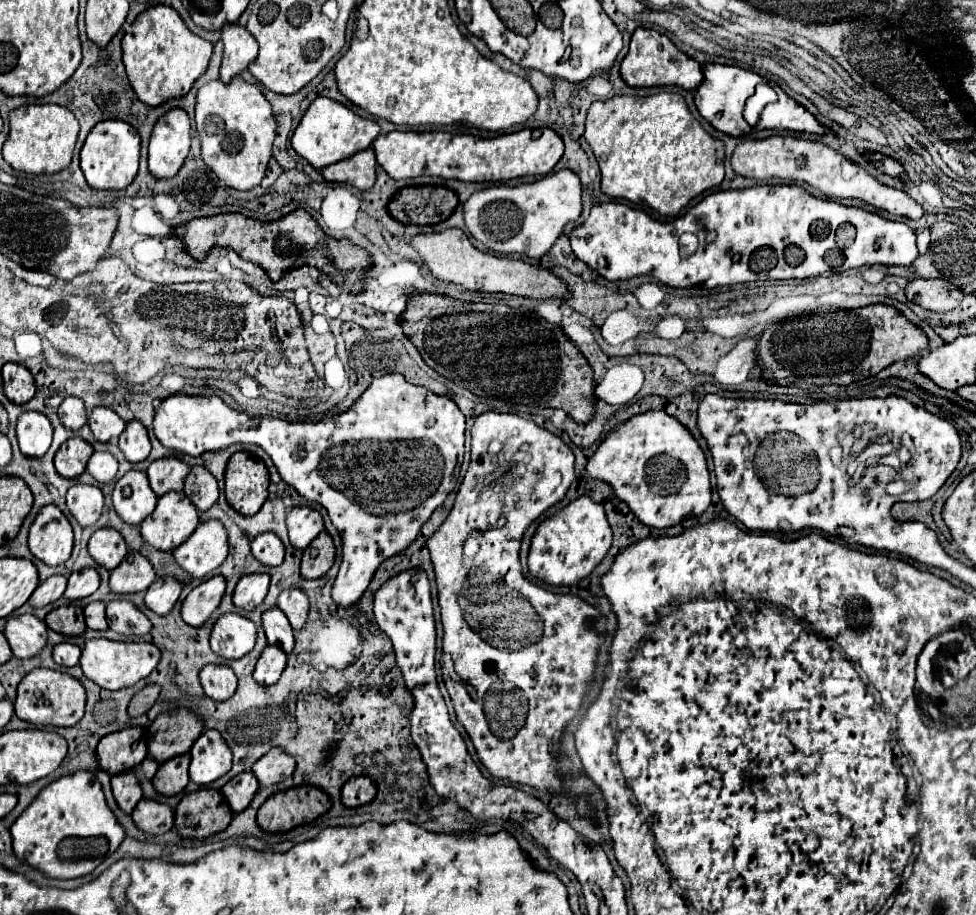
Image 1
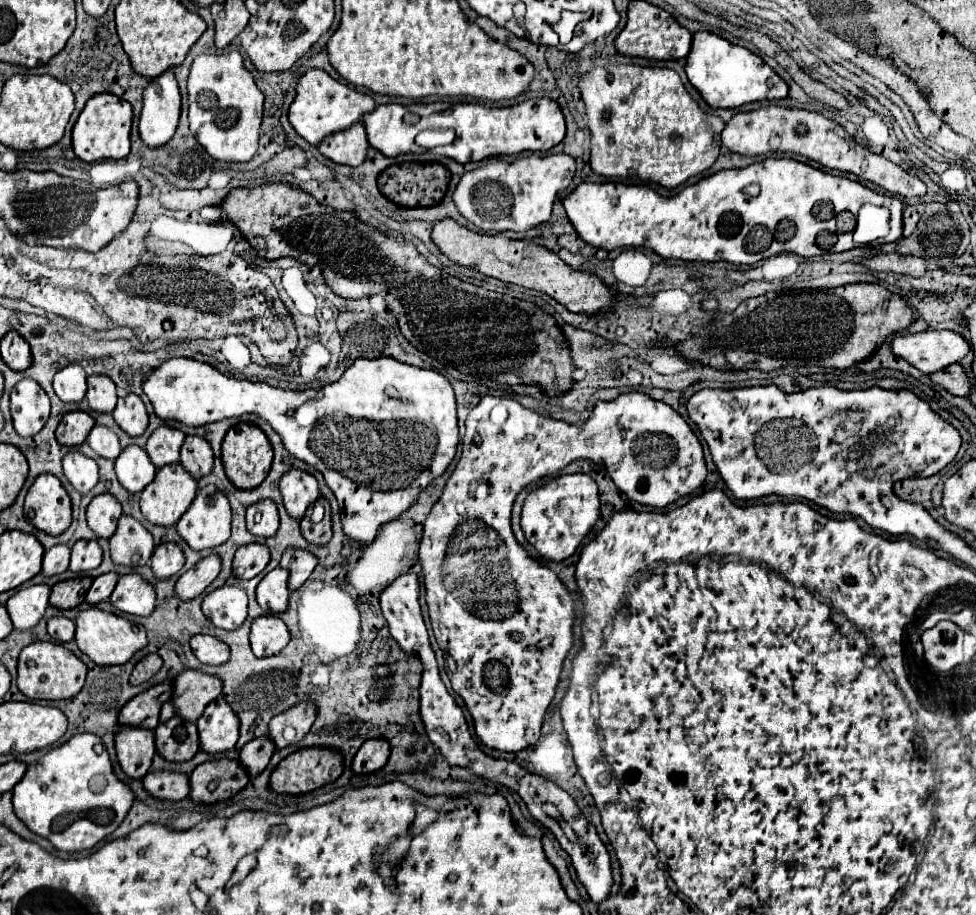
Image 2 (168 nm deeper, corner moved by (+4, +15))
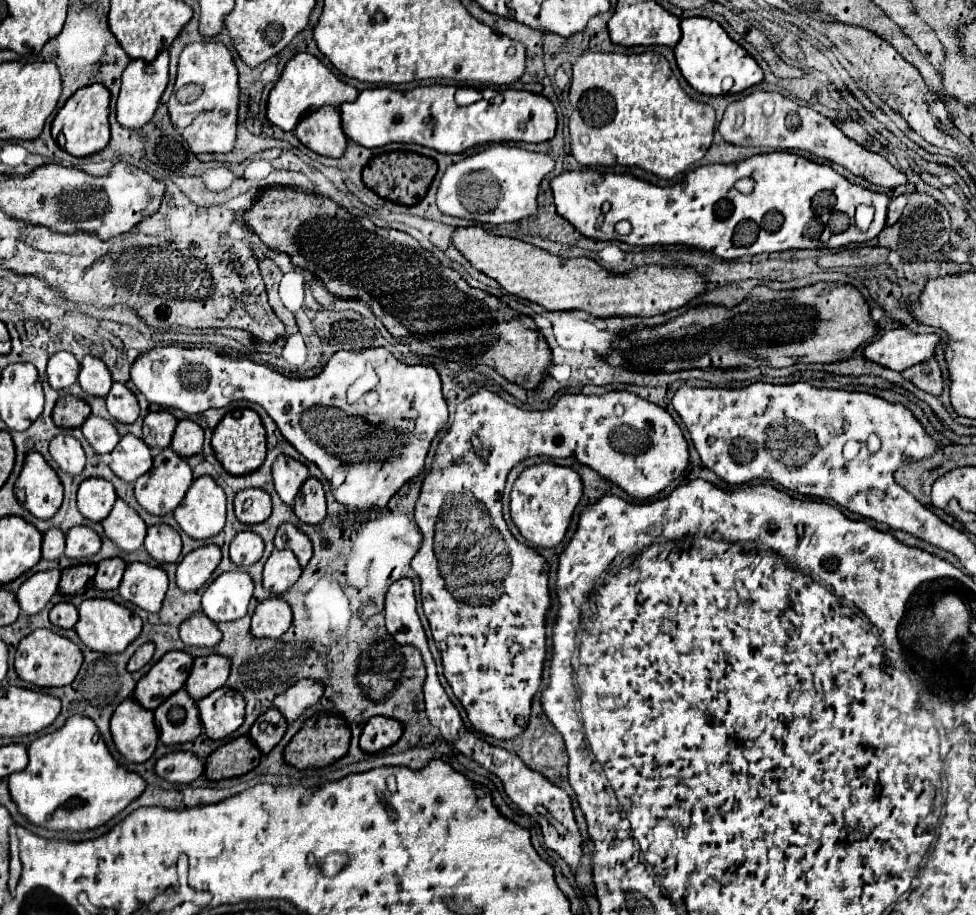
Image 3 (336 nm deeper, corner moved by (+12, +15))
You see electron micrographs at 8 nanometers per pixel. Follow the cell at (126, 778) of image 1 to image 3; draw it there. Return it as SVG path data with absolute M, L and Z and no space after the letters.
M133 696L115 708L111 718L111 734L119 752L131 762L149 760L159 740L153 712L143 708Z

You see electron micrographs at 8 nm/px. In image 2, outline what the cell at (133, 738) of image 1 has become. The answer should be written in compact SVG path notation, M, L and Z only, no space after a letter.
M171 680L153 686L143 694L137 694L121 708L117 726L155 730L159 724L159 710L169 698L171 698Z

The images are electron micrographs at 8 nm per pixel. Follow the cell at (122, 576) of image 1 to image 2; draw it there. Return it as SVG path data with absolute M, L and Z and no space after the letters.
M125 514L119 518L117 532L111 536L109 544L111 544L113 564L129 568L145 566L151 560L155 548L153 538L143 528L143 524Z

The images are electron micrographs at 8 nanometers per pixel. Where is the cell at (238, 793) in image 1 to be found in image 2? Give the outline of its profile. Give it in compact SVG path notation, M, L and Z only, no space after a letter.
M263 736L247 742L247 746L241 748L237 760L239 764L243 764L243 768L247 768L247 772L251 772L251 778L255 778L265 770L273 752L275 752L275 746L267 736Z

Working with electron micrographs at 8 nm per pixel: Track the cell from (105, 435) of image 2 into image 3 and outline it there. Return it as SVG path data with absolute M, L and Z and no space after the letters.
M89 416L83 426L83 436L85 440L93 446L93 450L101 456L107 456L121 440L121 436L117 434L117 428L113 426L111 420L107 418L101 418L101 416Z

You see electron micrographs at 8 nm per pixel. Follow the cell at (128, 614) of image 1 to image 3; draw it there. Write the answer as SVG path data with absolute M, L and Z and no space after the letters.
M133 562L125 570L119 594L123 596L123 600L131 600L135 606L147 612L159 612L167 586L169 580L163 568Z

